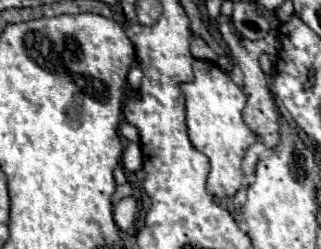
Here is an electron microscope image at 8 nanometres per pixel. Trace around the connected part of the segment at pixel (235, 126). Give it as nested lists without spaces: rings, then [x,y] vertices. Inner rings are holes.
[[[194,60],[194,82],[182,84],[186,96],[186,124],[190,142],[210,158],[210,174],[206,190],[216,198],[228,198],[238,192],[244,180],[242,160],[250,144],[258,140],[254,132],[246,126],[242,110],[246,106],[246,94],[232,78],[218,68],[218,64],[208,60]]]

